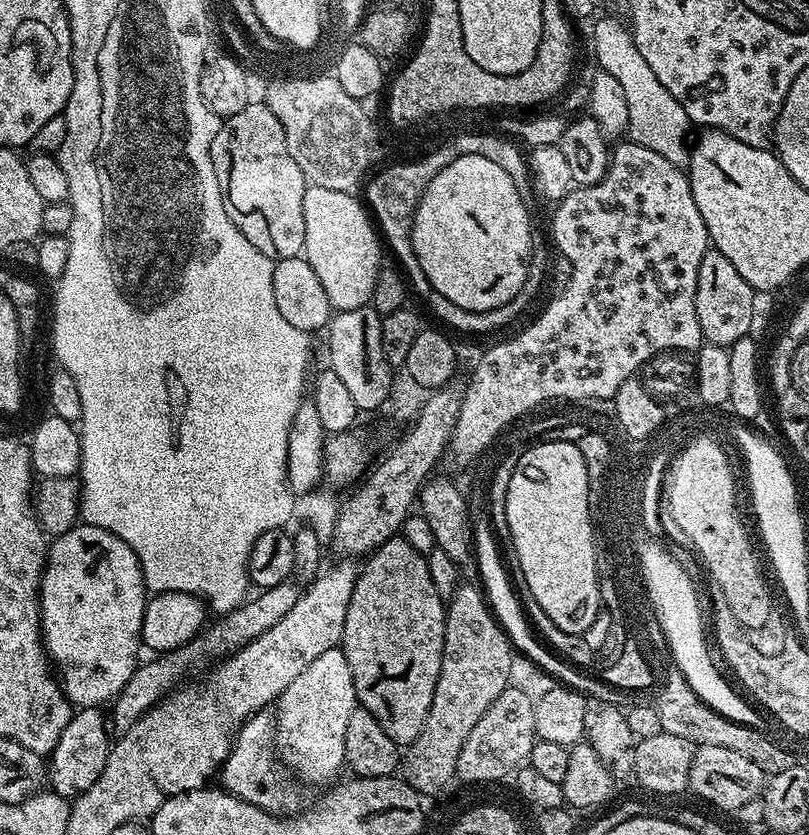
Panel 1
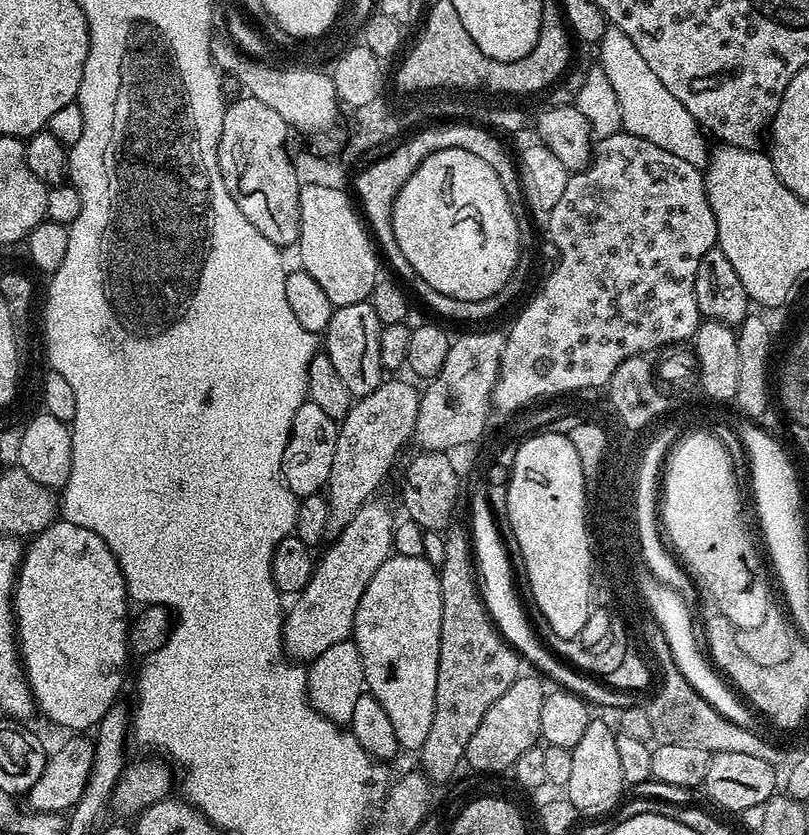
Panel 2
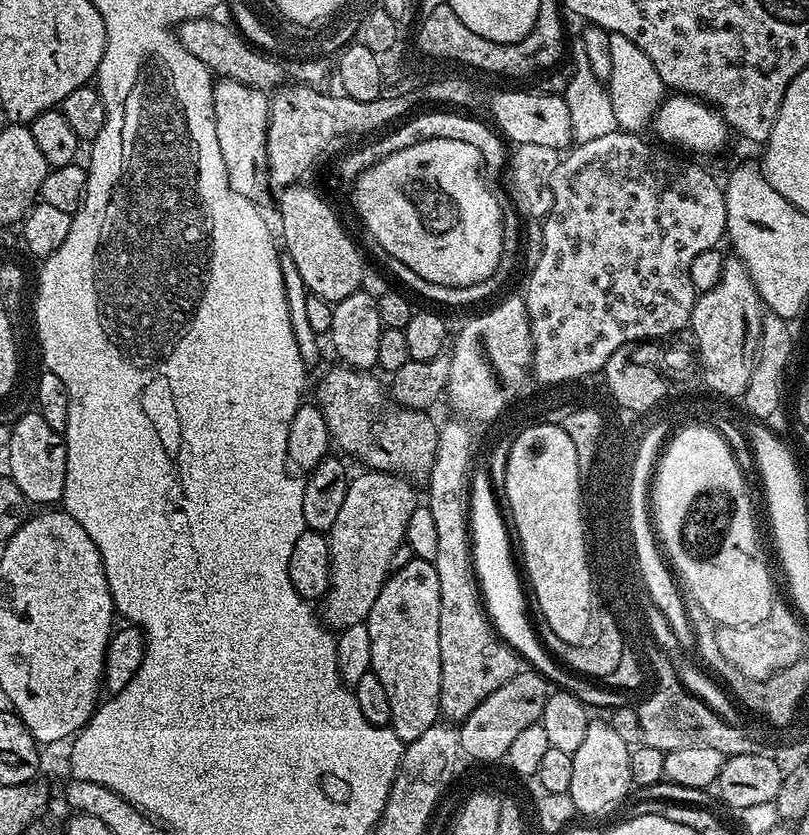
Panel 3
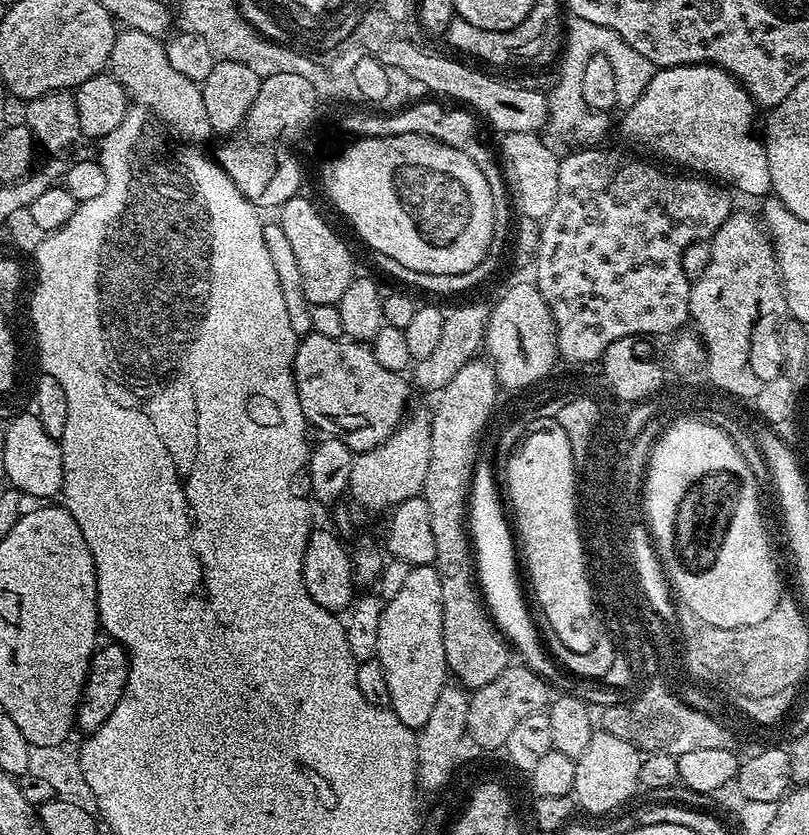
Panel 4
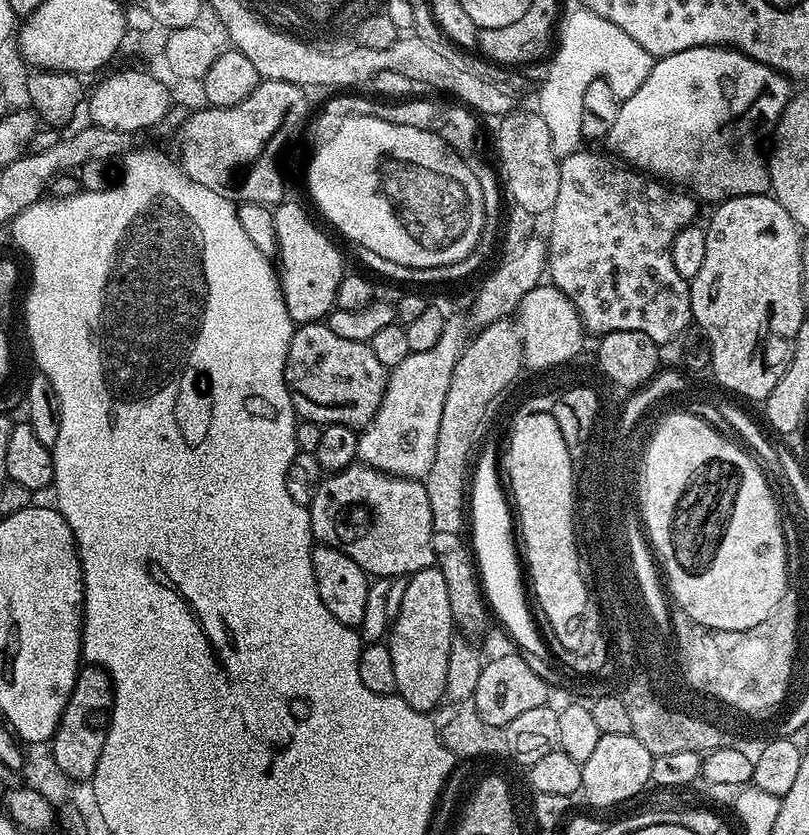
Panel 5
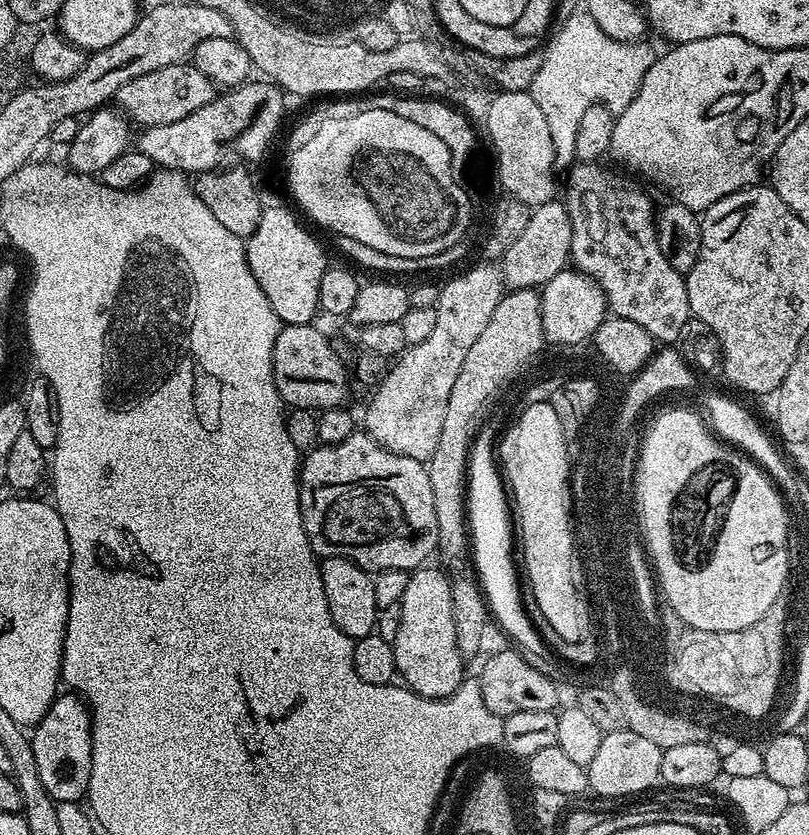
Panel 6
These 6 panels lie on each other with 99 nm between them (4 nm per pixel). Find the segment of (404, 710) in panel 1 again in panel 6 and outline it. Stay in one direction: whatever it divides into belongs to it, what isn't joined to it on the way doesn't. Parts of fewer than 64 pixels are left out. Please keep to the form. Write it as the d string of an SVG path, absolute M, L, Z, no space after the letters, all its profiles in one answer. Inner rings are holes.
M421 566L409 575L406 594L402 594L399 602L402 622L398 626L398 638L391 641L396 671L408 689L431 700L446 700L455 696L464 683L466 660L459 652L455 633L452 580L432 567Z

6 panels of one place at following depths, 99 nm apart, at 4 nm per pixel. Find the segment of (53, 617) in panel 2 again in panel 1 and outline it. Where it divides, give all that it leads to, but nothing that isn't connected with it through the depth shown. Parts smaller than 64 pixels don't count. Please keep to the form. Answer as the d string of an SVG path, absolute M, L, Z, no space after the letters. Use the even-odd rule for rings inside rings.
M77 522L70 530L66 530L61 536L55 537L49 543L48 563L44 565L44 573L40 575L40 631L42 633L42 644L48 653L49 661L58 673L60 687L64 689L68 701L77 709L100 708L104 706L104 703L107 705L115 700L122 688L126 686L126 682L130 681L130 676L134 674L138 661L141 659L140 635L142 634L142 614L144 613L145 599L144 575L134 550L130 546L126 546L126 542L122 542L120 536L110 534L110 530L102 530L93 524Z

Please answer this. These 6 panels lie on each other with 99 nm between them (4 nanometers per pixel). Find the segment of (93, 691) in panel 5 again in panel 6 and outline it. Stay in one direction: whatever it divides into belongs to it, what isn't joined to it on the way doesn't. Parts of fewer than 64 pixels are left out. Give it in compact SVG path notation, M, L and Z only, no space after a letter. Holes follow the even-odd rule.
M75 694L57 695L56 701L30 732L38 778L57 804L77 803L88 795L92 769L92 714L88 705Z

